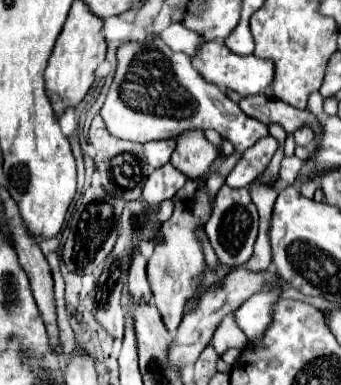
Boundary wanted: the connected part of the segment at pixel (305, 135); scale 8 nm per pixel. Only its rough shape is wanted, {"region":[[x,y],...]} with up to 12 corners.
{"region":[[300,126],[294,140],[300,146],[314,142],[312,126]]}

